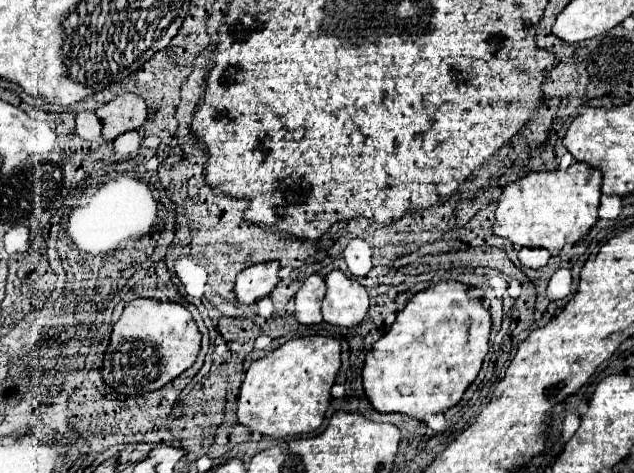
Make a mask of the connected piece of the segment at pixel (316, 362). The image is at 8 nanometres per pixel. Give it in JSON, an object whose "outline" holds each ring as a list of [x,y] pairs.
{"outline":[[[313,335],[283,343],[247,369],[237,397],[237,421],[273,439],[313,433],[323,423],[339,367],[341,347],[333,337]]]}

